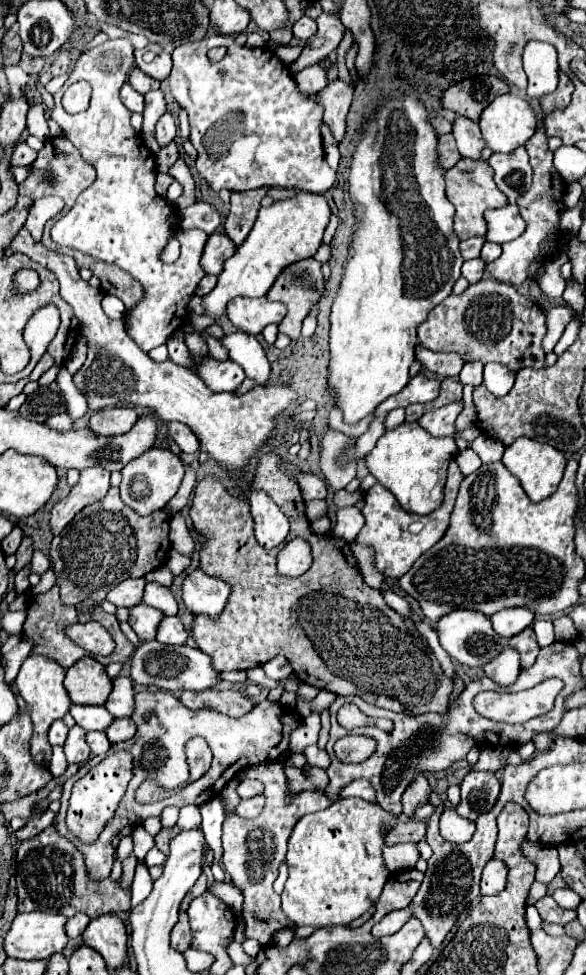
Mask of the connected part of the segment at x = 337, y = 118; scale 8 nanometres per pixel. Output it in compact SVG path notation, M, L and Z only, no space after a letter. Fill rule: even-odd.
M334 80L328 88L320 92L320 104L324 106L324 124L330 128L334 136L334 144L338 146L346 132L346 114L352 102L352 88L342 80Z

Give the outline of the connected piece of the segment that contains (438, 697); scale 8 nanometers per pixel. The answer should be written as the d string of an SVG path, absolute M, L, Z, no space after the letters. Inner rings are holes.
M274 452L264 454L260 458L258 470L254 474L254 486L258 490L268 492L268 496L280 506L280 510L290 520L290 534L286 536L284 544L292 538L300 536L310 542L314 562L308 572L298 578L282 576L276 570L276 554L280 548L262 548L254 538L254 522L250 516L250 506L244 496L230 496L226 494L224 486L214 478L204 478L196 486L196 496L192 498L190 518L198 534L206 538L204 550L200 552L200 568L206 574L218 576L232 586L232 594L222 610L220 618L212 624L210 618L204 614L196 614L192 622L192 638L198 644L200 652L212 658L212 666L218 672L222 670L248 670L254 666L262 666L272 660L276 654L284 654L288 664L292 666L294 674L310 686L320 690L330 690L338 696L360 696L366 702L386 708L392 712L420 716L426 712L440 712L448 710L448 700L452 694L452 680L444 676L434 652L430 650L426 638L416 630L410 618L400 616L394 612L382 598L382 594L364 584L358 562L350 552L350 544L336 536L316 536L310 532L308 518L304 514L304 500L300 494L298 484L294 478L280 470L282 458Z

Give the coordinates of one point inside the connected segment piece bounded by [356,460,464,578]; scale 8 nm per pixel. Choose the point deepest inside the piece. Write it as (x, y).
(387, 529)

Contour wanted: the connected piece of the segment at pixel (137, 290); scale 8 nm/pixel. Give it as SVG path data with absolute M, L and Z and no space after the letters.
M48 222L46 228L44 228L44 236L42 236L42 244L60 252L60 254L68 254L76 260L78 268L90 268L94 272L94 276L100 278L102 282L102 292L106 294L112 294L112 296L118 296L124 304L126 304L126 310L132 310L136 306L136 302L140 302L140 298L144 298L144 288L140 286L140 282L136 282L132 276L128 276L128 272L120 270L118 266L112 266L112 264L106 264L106 262L100 262L92 256L86 256L86 254L80 254L78 250L74 248L64 248L64 246L58 246L52 238L50 238L50 228L52 228L54 222Z

